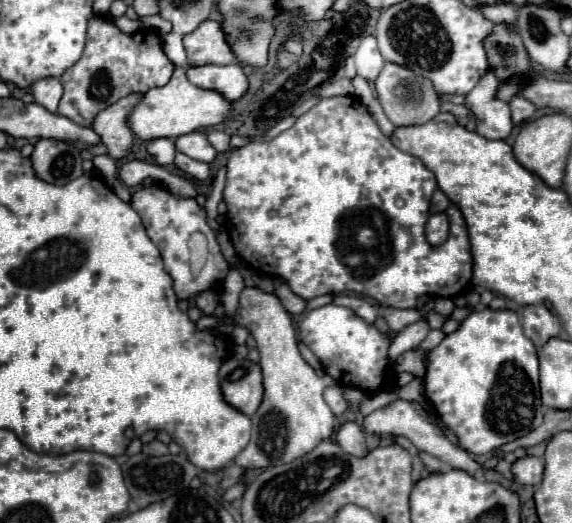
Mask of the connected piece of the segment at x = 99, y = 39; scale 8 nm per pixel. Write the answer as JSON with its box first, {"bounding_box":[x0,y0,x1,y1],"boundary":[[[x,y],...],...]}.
{"bounding_box":[57,16,175,126],"boundary":[[[95,16],[89,20],[89,26],[87,26],[87,44],[83,50],[83,56],[71,68],[67,68],[61,76],[63,96],[61,96],[57,114],[67,116],[81,126],[91,126],[91,118],[95,118],[95,114],[99,114],[99,110],[115,104],[117,100],[121,100],[129,94],[145,94],[151,88],[165,86],[171,80],[173,70],[175,70],[175,64],[163,52],[161,36],[155,30],[145,28],[145,30],[137,30],[133,34],[125,34],[115,26],[115,22],[111,22],[111,18]]]}

